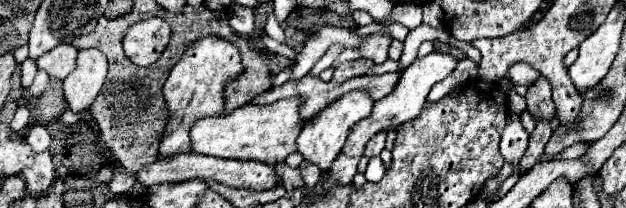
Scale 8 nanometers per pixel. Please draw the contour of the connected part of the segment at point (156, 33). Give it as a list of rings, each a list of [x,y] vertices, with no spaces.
[[[152,17],[130,27],[124,37],[124,53],[138,67],[152,65],[170,41],[170,27],[164,19]]]

